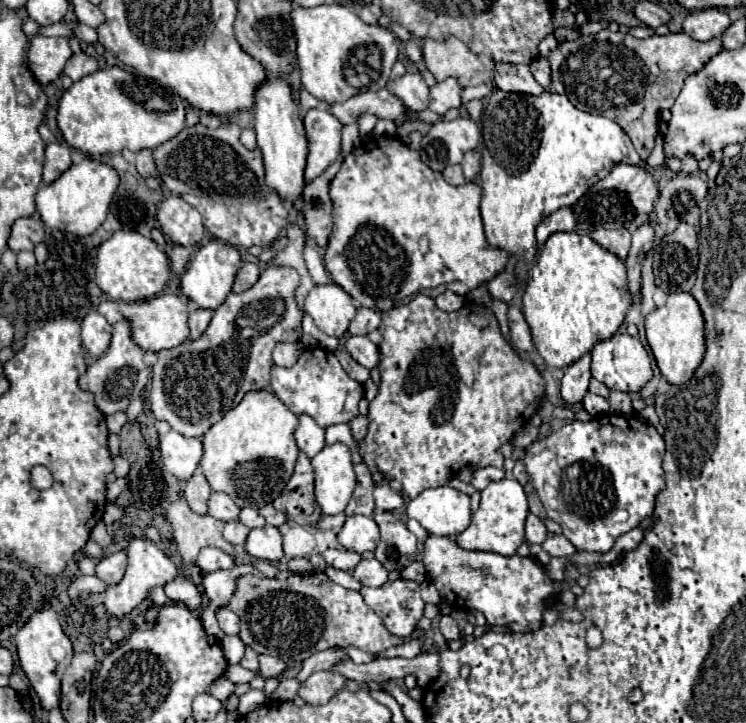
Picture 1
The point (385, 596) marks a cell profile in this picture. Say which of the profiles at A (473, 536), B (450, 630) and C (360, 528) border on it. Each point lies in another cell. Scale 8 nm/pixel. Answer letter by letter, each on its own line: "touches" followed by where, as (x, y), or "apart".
A: apart
B: apart
C: apart

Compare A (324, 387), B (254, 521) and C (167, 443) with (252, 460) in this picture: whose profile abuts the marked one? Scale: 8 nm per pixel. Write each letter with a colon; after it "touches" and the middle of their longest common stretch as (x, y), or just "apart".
A: touches (283, 402)
B: touches (250, 507)
C: touches (202, 451)

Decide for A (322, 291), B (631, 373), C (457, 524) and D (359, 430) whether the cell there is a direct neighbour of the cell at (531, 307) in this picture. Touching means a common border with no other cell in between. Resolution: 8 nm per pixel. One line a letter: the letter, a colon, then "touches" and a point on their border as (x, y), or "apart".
A: apart
B: touches (603, 340)
C: apart
D: apart

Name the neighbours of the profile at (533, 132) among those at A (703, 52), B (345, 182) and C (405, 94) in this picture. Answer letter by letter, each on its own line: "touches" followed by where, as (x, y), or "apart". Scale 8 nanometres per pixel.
A: touches (601, 115)
B: touches (483, 226)
C: apart

